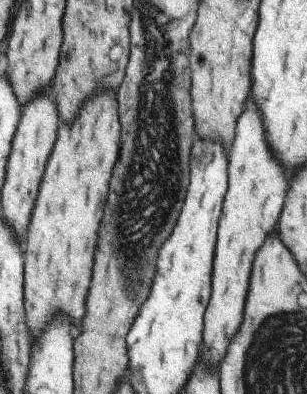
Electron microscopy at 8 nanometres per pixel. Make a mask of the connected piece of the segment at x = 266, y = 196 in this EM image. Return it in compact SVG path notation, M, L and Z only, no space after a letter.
M248 99L244 113L236 121L234 143L228 155L228 189L222 201L222 213L216 233L216 249L212 261L212 293L204 311L200 361L212 365L212 369L218 369L228 341L234 337L242 321L242 305L250 277L250 263L256 249L264 243L264 237L276 227L286 193L284 171L278 167L270 151L266 149L262 133L264 131L260 115L254 103Z

